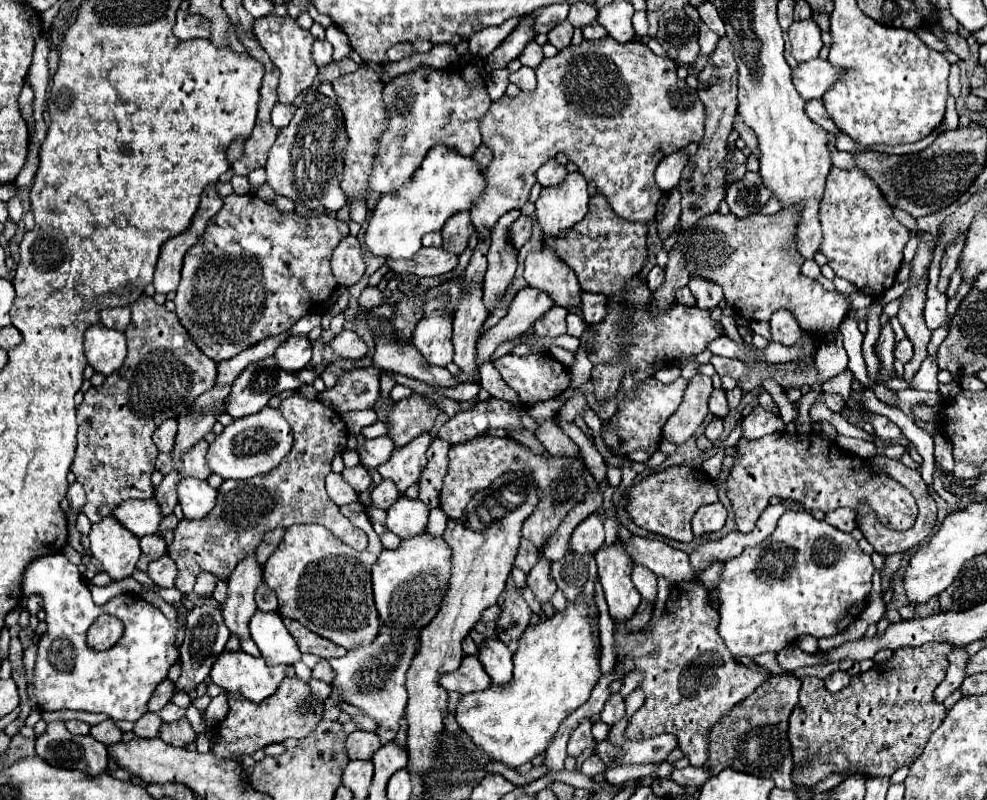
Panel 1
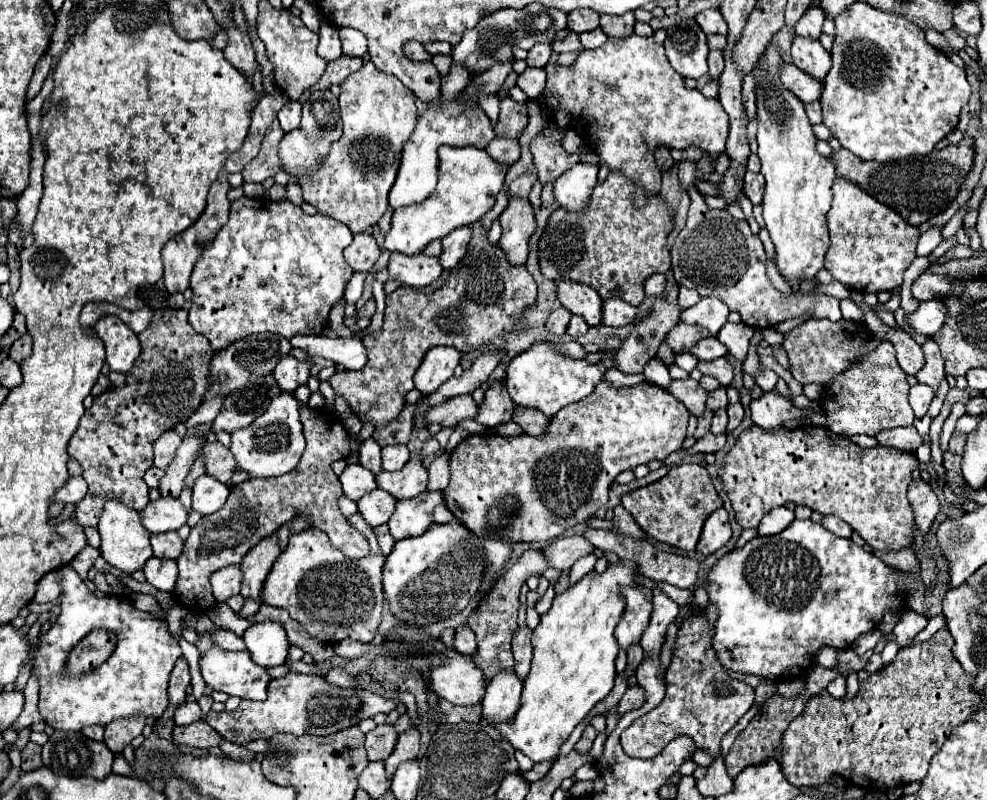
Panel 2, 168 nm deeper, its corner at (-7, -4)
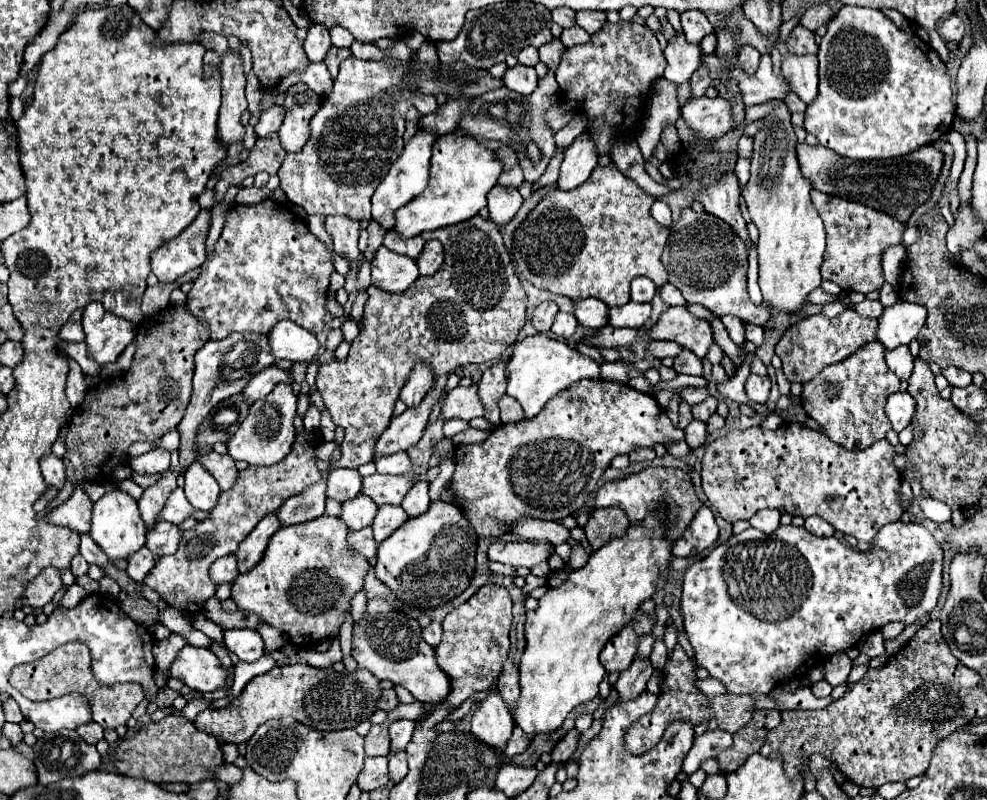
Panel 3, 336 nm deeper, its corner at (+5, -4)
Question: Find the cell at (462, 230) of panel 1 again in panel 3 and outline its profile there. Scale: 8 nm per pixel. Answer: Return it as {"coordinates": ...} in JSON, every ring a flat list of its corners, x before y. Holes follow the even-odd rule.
{"coordinates":[[428,240,424,250,422,250,422,254,416,258,420,276,432,276,440,268,442,260,444,260,442,244,438,240]]}

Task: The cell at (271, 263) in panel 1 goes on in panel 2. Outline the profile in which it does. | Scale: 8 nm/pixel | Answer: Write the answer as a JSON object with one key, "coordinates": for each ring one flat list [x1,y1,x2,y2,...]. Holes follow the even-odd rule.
{"coordinates":[[242,196,230,206,230,220,220,228,208,248,204,248,190,278,192,308,188,310,190,326,208,338,218,352,230,344,262,332,274,332,288,340,296,334,318,334,326,326,330,308,342,298,344,286,352,278,352,270,342,258,342,250,352,242,348,226,324,214,308,216,288,200,274,202,270,198,254,200]]}

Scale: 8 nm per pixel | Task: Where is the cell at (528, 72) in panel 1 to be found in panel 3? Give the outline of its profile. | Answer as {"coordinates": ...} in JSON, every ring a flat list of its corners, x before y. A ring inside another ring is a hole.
{"coordinates":[[522,64,508,68,502,80,504,80,506,88,516,90,518,94,532,94,536,90,536,84,538,84,536,70,530,66,522,66]]}

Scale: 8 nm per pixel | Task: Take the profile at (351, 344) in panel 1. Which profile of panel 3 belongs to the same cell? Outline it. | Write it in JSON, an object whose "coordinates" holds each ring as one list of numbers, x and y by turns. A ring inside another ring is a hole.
{"coordinates":[[288,320,278,322,270,330,268,346,276,360,284,358,290,362,310,362,320,350,320,344,314,334]]}

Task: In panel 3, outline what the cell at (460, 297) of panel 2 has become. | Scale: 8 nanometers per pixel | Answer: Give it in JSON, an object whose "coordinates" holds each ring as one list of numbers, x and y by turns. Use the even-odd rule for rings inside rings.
{"coordinates":[[476,216,468,222,444,226,420,236,442,242,442,268,432,276,420,276,410,286,412,292,392,294,370,286,366,290,368,302,364,306,362,330,352,342,346,360,320,364,316,388,332,422,346,432,340,444,342,458,330,462,320,482,282,504,278,510,282,526,302,524,324,514,324,490,330,470,358,468,372,460,372,446,388,428,394,402,418,362,428,364,438,378,466,364,496,360,518,340,526,322,526,292,516,276,510,254,506,256,496,222]]}

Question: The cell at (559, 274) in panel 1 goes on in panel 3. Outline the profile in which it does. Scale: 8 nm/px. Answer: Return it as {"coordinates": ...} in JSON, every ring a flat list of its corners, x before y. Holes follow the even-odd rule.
{"coordinates":[[596,298,574,302,574,308,576,320,592,330,600,330,604,324,608,324,608,306]]}

